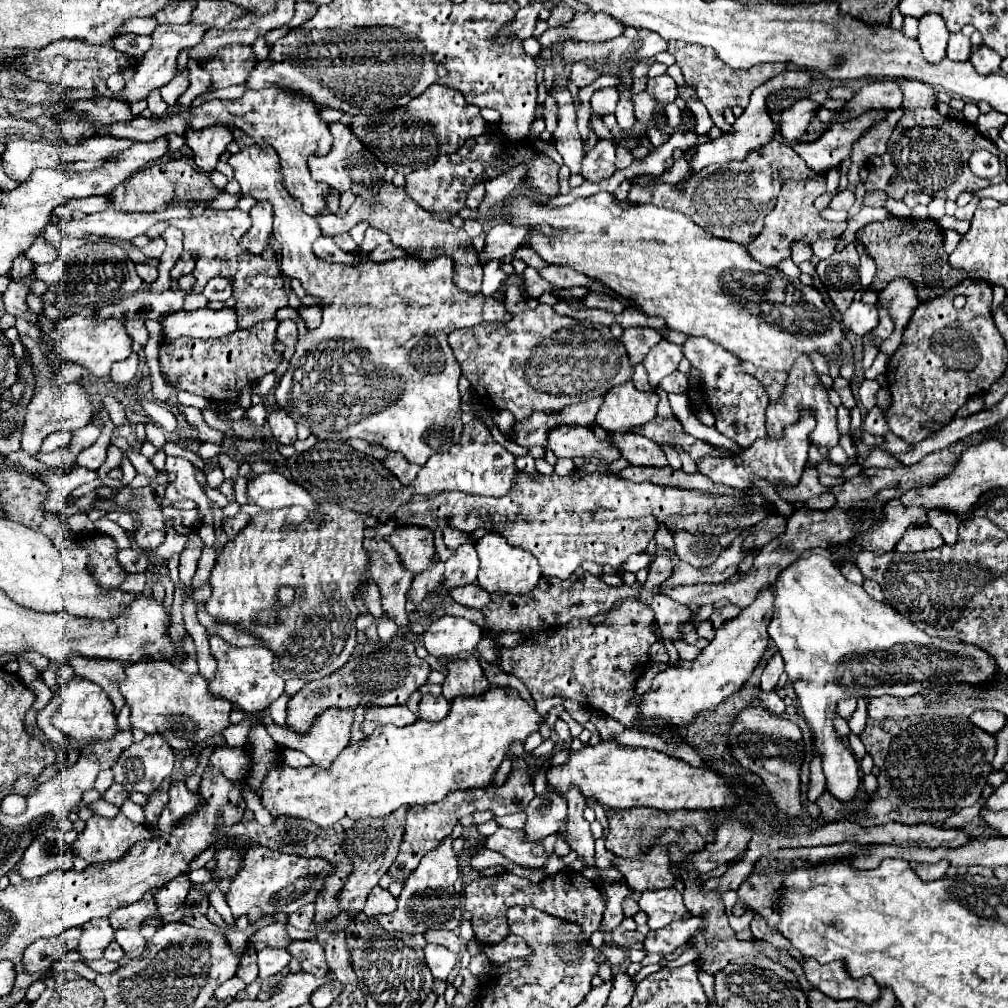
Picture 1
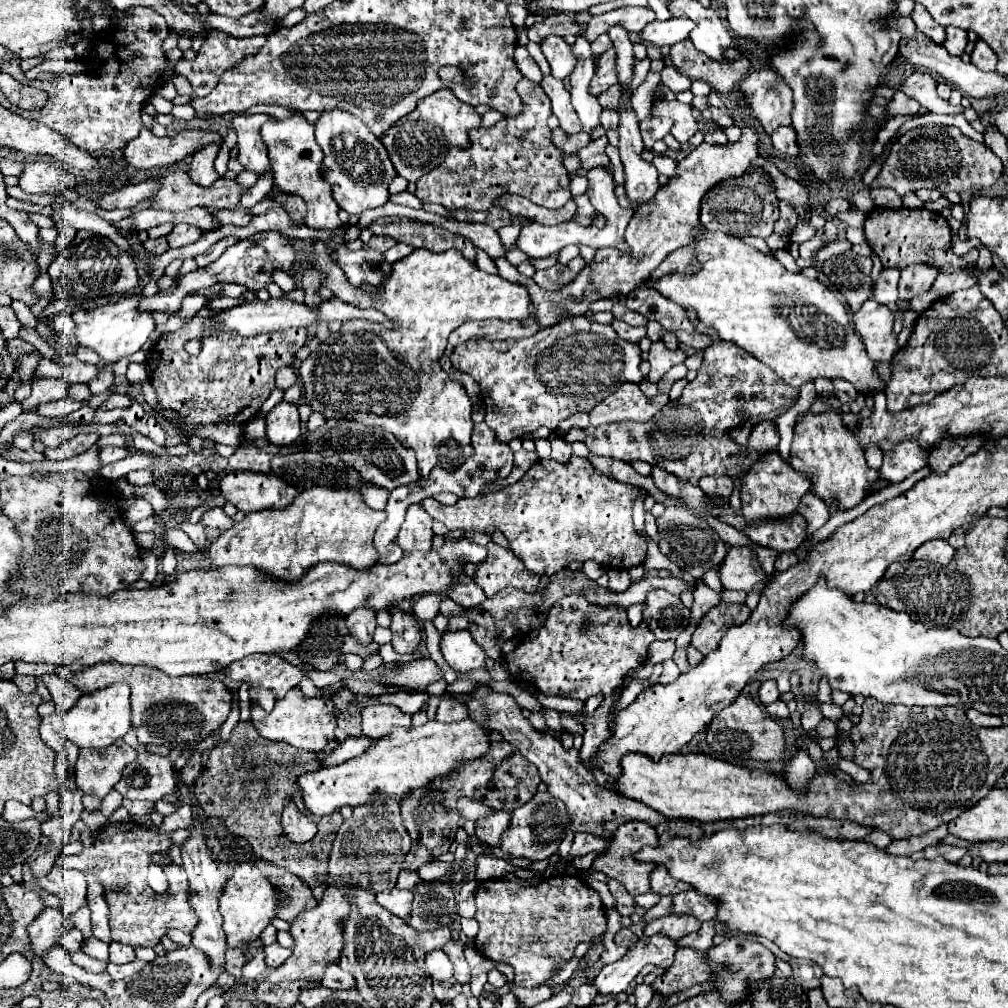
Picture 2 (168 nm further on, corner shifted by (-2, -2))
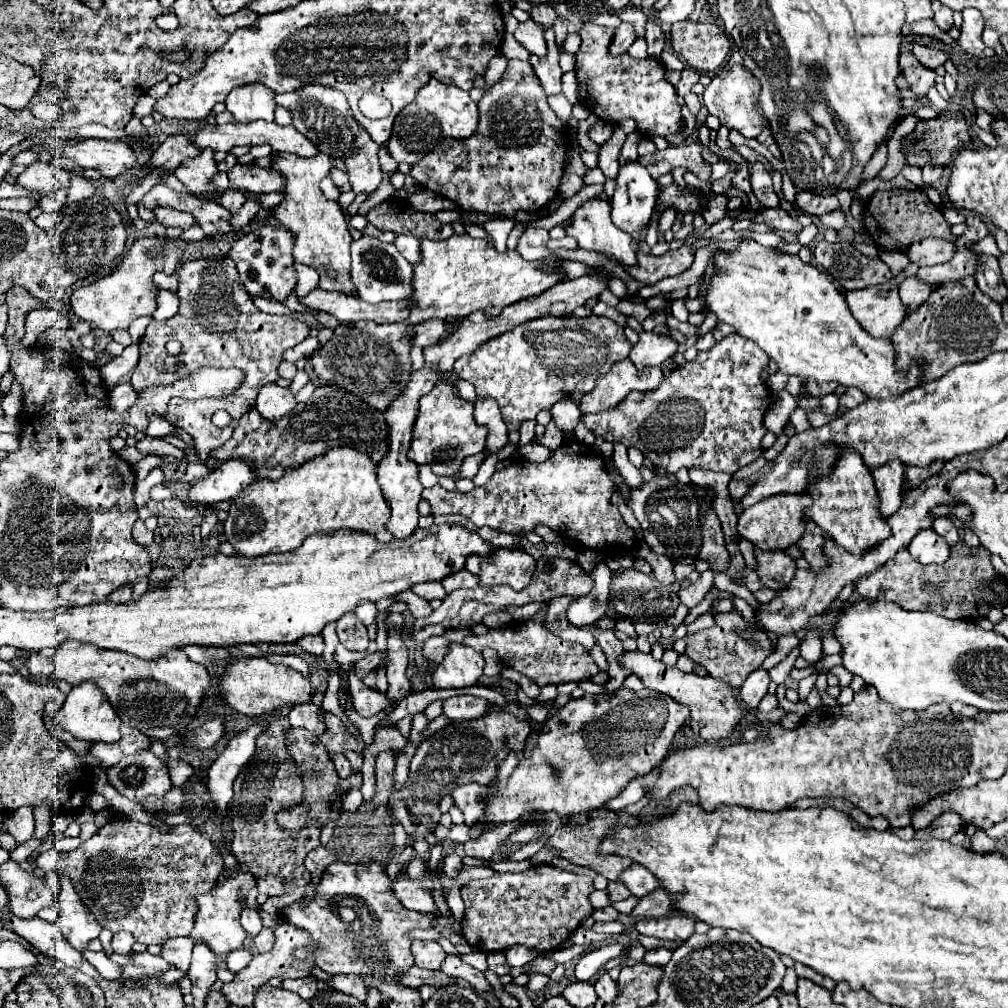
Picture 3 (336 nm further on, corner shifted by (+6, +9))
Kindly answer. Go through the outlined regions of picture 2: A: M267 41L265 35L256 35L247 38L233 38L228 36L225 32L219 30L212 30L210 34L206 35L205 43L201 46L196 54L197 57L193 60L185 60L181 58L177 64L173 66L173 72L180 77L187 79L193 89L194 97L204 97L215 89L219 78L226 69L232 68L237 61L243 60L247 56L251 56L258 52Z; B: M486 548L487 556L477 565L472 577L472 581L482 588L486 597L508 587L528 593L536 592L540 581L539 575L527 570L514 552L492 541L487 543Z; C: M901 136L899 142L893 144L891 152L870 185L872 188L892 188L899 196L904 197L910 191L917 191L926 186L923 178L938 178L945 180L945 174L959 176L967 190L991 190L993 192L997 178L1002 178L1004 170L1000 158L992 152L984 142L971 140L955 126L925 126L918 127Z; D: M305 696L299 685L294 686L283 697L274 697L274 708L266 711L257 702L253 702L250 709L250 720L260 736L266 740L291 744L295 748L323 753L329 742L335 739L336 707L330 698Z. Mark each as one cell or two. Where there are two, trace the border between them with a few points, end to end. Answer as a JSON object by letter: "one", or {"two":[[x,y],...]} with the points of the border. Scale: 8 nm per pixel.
{"A":"one","B":"one","C":"one","D":"one"}

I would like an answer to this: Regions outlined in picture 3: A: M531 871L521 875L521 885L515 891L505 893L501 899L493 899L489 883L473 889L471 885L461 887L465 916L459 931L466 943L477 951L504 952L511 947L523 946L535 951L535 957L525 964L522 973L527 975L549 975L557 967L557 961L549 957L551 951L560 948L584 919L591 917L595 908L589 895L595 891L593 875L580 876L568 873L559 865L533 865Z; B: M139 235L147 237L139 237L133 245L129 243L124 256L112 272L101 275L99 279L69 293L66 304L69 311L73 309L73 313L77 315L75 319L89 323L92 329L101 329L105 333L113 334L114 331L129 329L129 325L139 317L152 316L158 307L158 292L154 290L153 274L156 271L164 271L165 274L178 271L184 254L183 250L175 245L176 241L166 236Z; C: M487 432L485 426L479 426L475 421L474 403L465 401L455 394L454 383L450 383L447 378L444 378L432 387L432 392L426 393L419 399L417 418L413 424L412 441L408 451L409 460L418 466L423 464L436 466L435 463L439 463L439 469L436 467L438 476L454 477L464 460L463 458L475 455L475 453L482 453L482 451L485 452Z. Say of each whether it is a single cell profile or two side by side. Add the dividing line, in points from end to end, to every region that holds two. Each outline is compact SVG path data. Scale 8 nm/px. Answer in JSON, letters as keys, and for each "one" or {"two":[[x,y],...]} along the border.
{"A":"one","B":"one","C":"one"}

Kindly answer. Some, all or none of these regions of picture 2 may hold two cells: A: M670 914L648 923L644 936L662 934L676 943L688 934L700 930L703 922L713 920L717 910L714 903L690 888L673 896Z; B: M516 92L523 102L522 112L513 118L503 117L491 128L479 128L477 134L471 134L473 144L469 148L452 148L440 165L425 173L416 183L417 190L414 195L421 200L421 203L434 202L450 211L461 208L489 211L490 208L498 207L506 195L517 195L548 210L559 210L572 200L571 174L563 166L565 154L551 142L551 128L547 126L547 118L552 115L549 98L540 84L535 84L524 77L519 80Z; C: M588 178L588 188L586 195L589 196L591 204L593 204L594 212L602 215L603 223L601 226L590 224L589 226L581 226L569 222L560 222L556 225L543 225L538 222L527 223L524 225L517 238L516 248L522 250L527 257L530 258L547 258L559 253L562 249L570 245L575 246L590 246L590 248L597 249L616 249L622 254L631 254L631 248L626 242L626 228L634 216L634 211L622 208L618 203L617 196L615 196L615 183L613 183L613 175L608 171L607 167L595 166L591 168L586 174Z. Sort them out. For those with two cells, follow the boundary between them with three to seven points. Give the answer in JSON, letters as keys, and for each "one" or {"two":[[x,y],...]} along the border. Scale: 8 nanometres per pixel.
{"A":{"two":[[671,915],[692,915],[701,923]]},"B":"one","C":"one"}

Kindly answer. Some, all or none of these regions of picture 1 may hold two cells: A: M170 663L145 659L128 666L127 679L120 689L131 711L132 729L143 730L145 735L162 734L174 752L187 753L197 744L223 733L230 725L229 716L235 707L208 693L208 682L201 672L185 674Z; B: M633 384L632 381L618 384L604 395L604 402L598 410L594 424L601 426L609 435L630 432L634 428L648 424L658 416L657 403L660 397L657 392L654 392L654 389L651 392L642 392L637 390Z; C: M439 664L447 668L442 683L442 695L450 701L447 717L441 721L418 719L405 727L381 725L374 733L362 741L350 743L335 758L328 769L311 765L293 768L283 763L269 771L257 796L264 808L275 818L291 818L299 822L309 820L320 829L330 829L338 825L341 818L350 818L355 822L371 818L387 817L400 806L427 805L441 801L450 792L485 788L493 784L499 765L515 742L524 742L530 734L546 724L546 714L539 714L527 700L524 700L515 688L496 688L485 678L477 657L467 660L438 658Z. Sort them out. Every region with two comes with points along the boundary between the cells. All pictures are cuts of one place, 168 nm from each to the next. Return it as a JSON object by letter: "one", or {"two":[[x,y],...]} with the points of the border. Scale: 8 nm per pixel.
{"A":"one","B":"one","C":{"two":[[490,685],[480,694],[459,695],[450,701]]}}

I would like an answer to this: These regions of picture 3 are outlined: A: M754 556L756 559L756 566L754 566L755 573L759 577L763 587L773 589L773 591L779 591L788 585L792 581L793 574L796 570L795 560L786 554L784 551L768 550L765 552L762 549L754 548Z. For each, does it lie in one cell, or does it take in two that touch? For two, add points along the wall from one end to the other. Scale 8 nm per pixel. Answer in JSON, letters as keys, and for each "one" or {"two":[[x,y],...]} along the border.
{"A":"one"}

